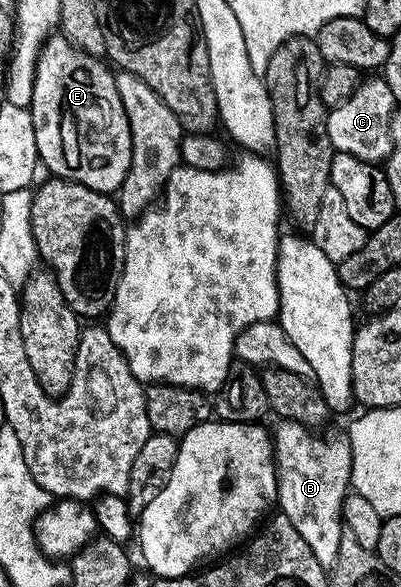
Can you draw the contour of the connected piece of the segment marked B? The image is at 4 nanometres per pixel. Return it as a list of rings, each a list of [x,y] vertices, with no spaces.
[[[281,419],[278,424],[271,431],[273,463],[277,467],[276,506],[295,525],[299,537],[307,541],[311,553],[315,553],[315,561],[331,569],[343,530],[341,506],[351,491],[351,441],[344,430],[318,433],[290,419]]]

